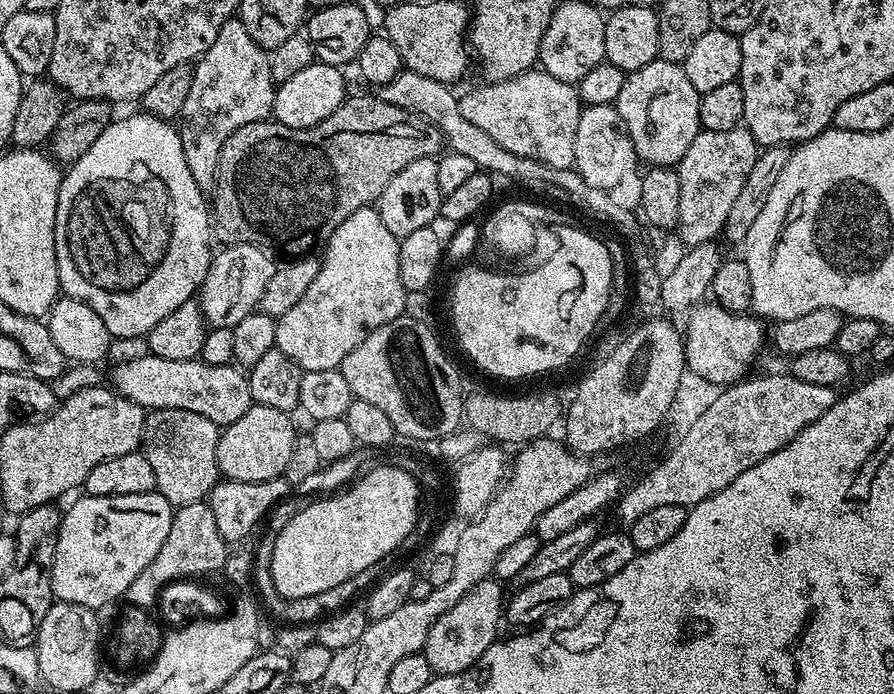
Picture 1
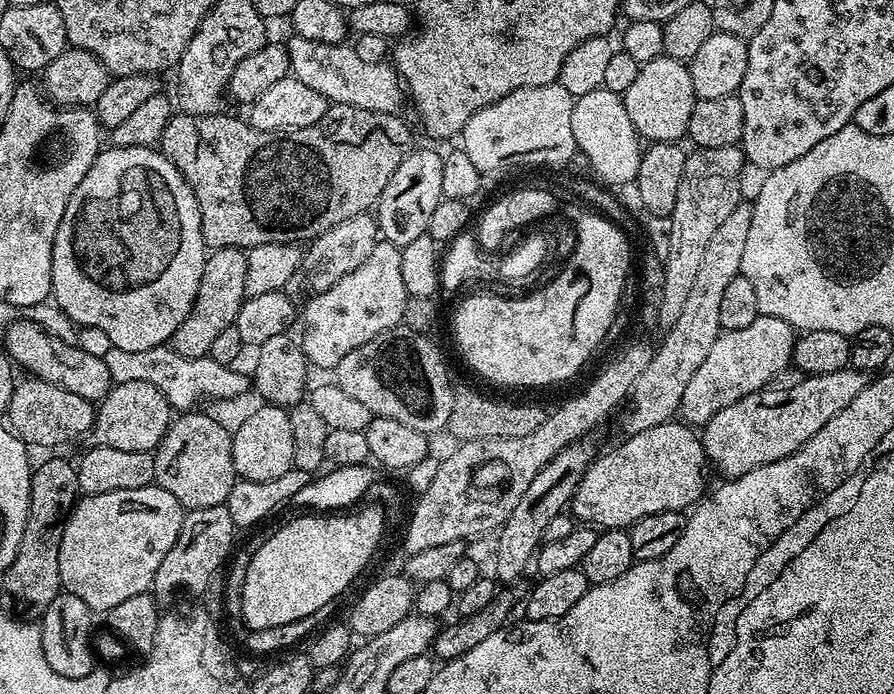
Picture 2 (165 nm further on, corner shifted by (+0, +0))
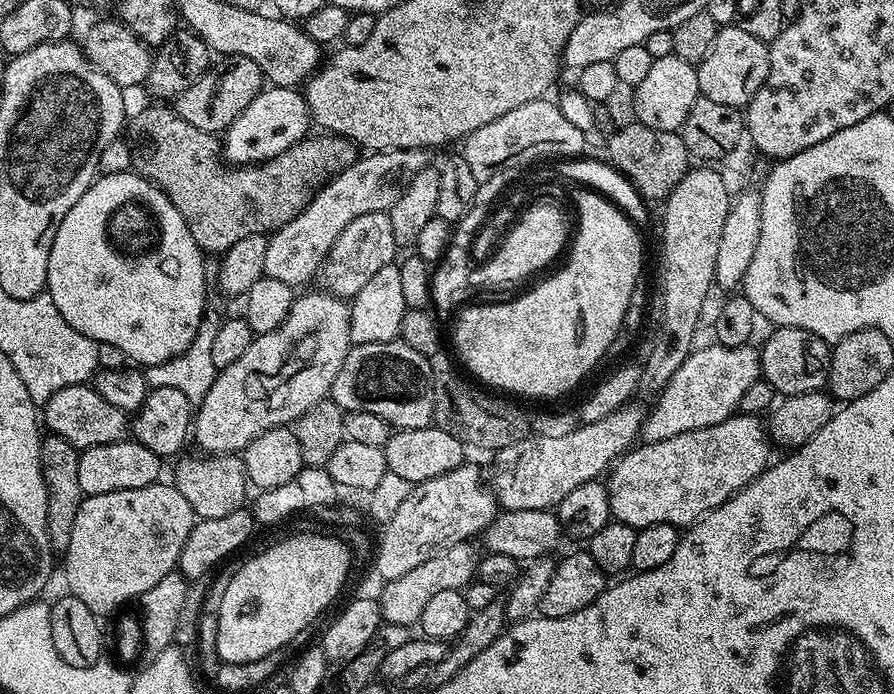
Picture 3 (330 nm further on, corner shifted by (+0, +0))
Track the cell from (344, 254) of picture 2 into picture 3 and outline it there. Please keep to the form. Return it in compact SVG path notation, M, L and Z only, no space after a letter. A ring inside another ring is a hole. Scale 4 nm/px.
M388 213L362 214L354 218L354 222L350 222L350 226L342 230L338 242L334 242L330 254L320 267L319 283L324 283L321 285L334 296L354 297L358 290L362 290L362 286L366 286L366 282L370 282L370 278L374 278L374 274L378 274L378 270L397 259L396 251L398 245L394 238L394 229L390 227Z

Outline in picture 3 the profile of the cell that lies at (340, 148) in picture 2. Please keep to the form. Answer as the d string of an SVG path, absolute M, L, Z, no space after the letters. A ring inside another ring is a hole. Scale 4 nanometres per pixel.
M160 107L164 108L144 108L127 121L132 168L168 195L178 214L186 218L194 242L208 254L223 254L242 238L271 234L286 226L321 186L358 158L357 145L346 137L312 134L261 164L229 166L222 155L221 141L213 133L190 126L171 107Z

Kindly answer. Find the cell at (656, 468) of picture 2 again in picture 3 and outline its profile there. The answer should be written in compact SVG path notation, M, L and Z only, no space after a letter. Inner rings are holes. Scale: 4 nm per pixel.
M745 414L731 416L714 426L686 430L686 434L674 434L674 438L641 443L611 465L606 483L612 499L612 520L637 530L655 524L691 526L764 473L773 459L772 451L774 445L765 421L759 415Z

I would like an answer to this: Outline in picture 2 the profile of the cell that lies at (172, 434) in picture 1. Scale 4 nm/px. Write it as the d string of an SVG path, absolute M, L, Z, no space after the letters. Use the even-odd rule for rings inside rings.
M200 411L177 415L154 453L155 483L162 490L170 490L186 510L227 505L230 490L238 479L234 470L232 432Z

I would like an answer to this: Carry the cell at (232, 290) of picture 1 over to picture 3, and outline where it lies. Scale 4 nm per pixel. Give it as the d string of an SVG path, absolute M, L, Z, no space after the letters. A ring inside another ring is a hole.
M422 148L372 150L357 158L348 168L343 168L317 191L298 215L286 222L286 226L268 236L265 277L293 286L307 280L315 281L342 230L362 214L389 212L394 202L402 198L406 186L414 182L422 169L429 167L428 156L429 153Z

